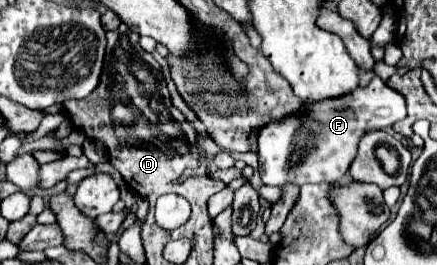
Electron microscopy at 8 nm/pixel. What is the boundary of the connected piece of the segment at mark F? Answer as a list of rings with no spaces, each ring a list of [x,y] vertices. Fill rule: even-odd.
[[[378,75],[368,87],[358,87],[346,97],[322,103],[308,103],[306,117],[294,115],[270,123],[260,131],[258,157],[260,177],[264,185],[282,187],[284,183],[332,183],[342,181],[356,157],[358,141],[366,131],[376,131],[394,125],[406,117],[406,101],[394,93]],[[310,141],[310,145],[306,145]]]

